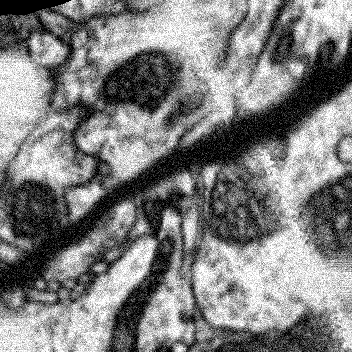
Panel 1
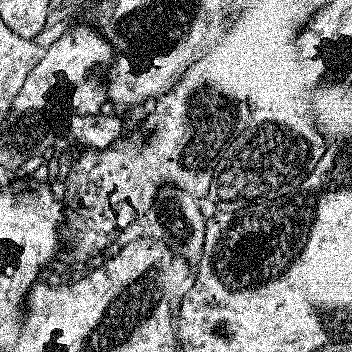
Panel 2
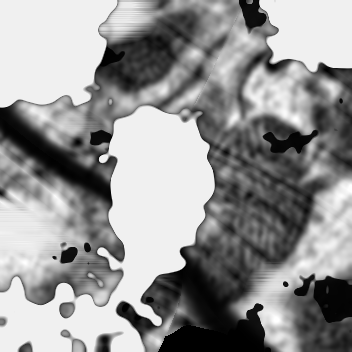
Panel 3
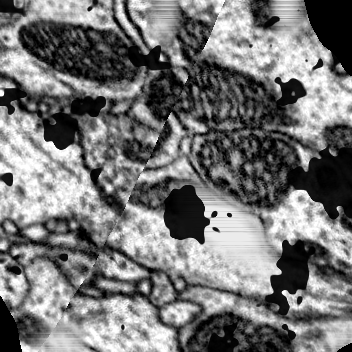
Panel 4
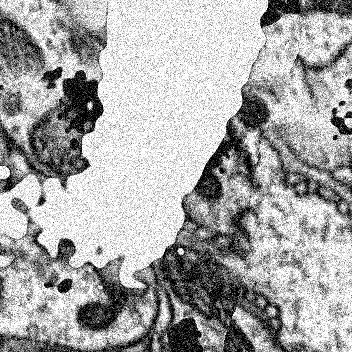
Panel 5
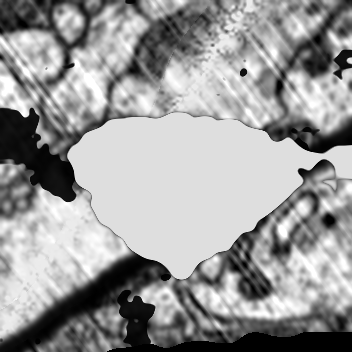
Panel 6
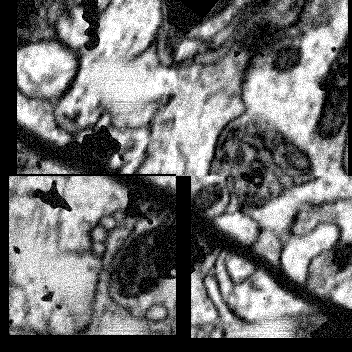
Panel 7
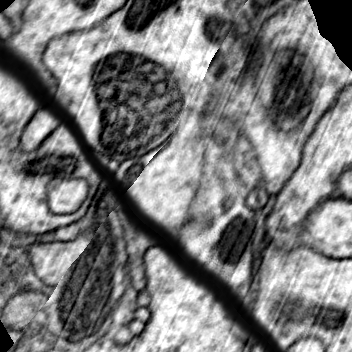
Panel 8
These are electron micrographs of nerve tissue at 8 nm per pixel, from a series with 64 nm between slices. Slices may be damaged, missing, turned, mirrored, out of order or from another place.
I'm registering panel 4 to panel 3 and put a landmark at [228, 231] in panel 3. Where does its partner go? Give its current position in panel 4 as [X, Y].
[202, 119]

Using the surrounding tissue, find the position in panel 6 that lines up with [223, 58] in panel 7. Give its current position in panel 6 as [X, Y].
[252, 57]

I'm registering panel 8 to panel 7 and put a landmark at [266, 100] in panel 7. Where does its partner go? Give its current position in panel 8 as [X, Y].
[189, 60]

